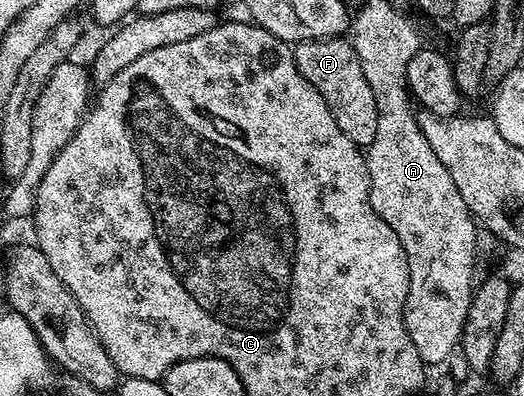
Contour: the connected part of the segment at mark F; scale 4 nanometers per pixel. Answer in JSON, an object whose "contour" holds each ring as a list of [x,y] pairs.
{"contour":[[[327,38],[324,40],[308,40],[294,48],[294,65],[320,90],[324,102],[328,102],[328,110],[336,118],[340,130],[352,138],[359,146],[369,146],[372,138],[376,138],[376,98],[372,94],[372,86],[368,86],[368,78],[364,78],[364,70],[360,66],[360,58],[356,58],[353,43],[346,38]]]}

